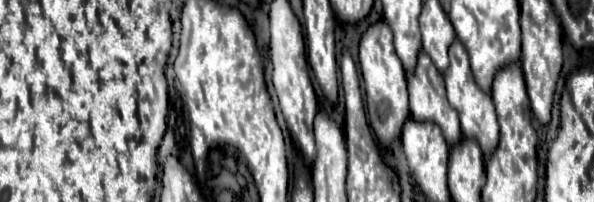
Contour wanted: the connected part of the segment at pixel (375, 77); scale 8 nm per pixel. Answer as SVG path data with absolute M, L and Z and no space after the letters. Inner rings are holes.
M382 20L372 24L360 40L360 70L362 70L362 78L364 78L366 110L368 110L370 128L376 134L380 146L388 148L390 142L400 136L404 122L410 118L410 110L408 110L406 74L404 74L400 58L396 58L392 30Z

